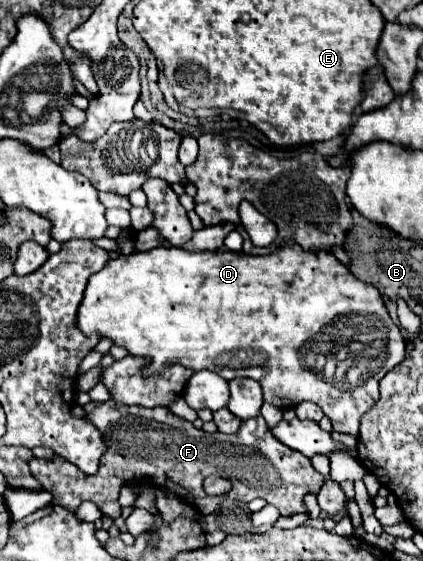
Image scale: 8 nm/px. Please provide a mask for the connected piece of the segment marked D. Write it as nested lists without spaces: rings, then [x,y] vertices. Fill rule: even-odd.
[[[295,241],[281,243],[269,255],[247,255],[243,251],[213,251],[213,253],[189,253],[181,247],[155,247],[145,253],[119,255],[109,259],[105,267],[89,277],[85,297],[77,313],[77,325],[85,335],[99,331],[103,337],[111,337],[115,345],[127,347],[131,355],[149,357],[149,373],[157,373],[167,365],[181,363],[187,369],[209,369],[231,381],[235,377],[251,377],[261,383],[263,399],[281,409],[291,409],[299,401],[317,403],[331,419],[333,429],[357,437],[359,419],[365,411],[377,403],[379,381],[397,363],[405,359],[405,339],[399,327],[391,321],[387,307],[377,287],[359,281],[343,263],[339,263],[327,251],[303,251]],[[349,309],[357,315],[357,331],[365,333],[365,345],[381,345],[377,341],[377,329],[387,329],[387,361],[369,381],[355,389],[341,391],[335,385],[321,379],[311,369],[301,365],[301,347],[323,331],[337,315],[349,315]]]

